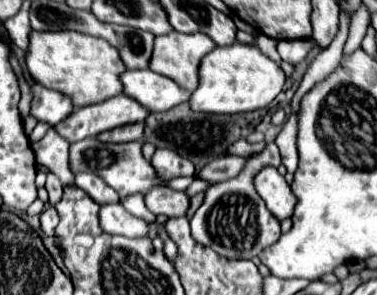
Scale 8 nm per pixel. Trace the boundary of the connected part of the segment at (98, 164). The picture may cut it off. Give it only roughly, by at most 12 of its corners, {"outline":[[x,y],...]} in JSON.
{"outline":[[83,139],[69,147],[73,173],[97,173],[121,193],[147,193],[155,171],[141,143]]}

